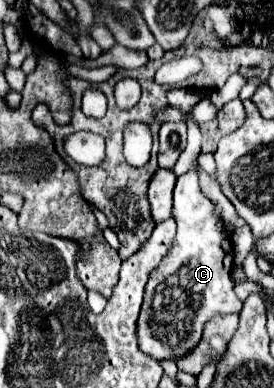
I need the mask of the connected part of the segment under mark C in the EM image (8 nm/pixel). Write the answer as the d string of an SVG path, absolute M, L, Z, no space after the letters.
M185 172L177 178L173 216L177 220L175 242L169 254L151 272L137 318L137 346L157 362L179 360L199 344L205 324L213 316L239 314L243 308L231 280L231 238L227 236L223 222L215 216L213 202L203 196L195 172Z

